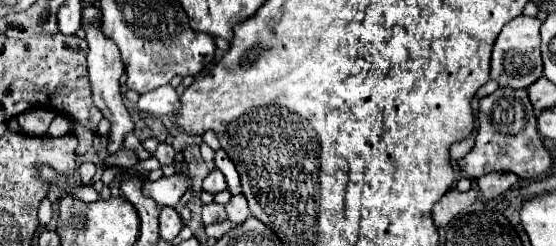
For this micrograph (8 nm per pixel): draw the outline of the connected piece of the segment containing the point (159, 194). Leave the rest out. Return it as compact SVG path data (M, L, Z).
M171 175L171 177L161 177L157 181L151 181L149 177L143 179L143 195L155 199L159 205L175 205L183 193L189 189L191 179L189 175Z

